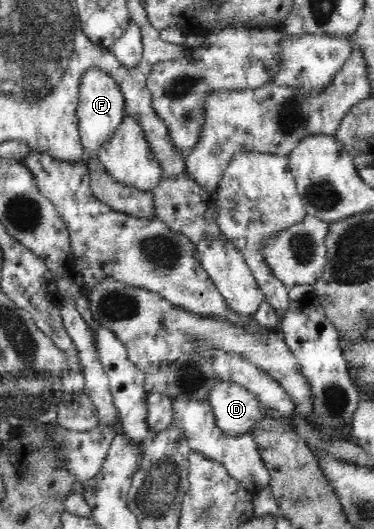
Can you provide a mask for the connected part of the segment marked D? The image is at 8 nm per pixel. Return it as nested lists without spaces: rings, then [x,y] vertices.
[[[217,381],[208,400],[213,407],[217,427],[229,437],[249,433],[267,416],[277,418],[277,412],[261,405],[251,390],[233,382]]]

